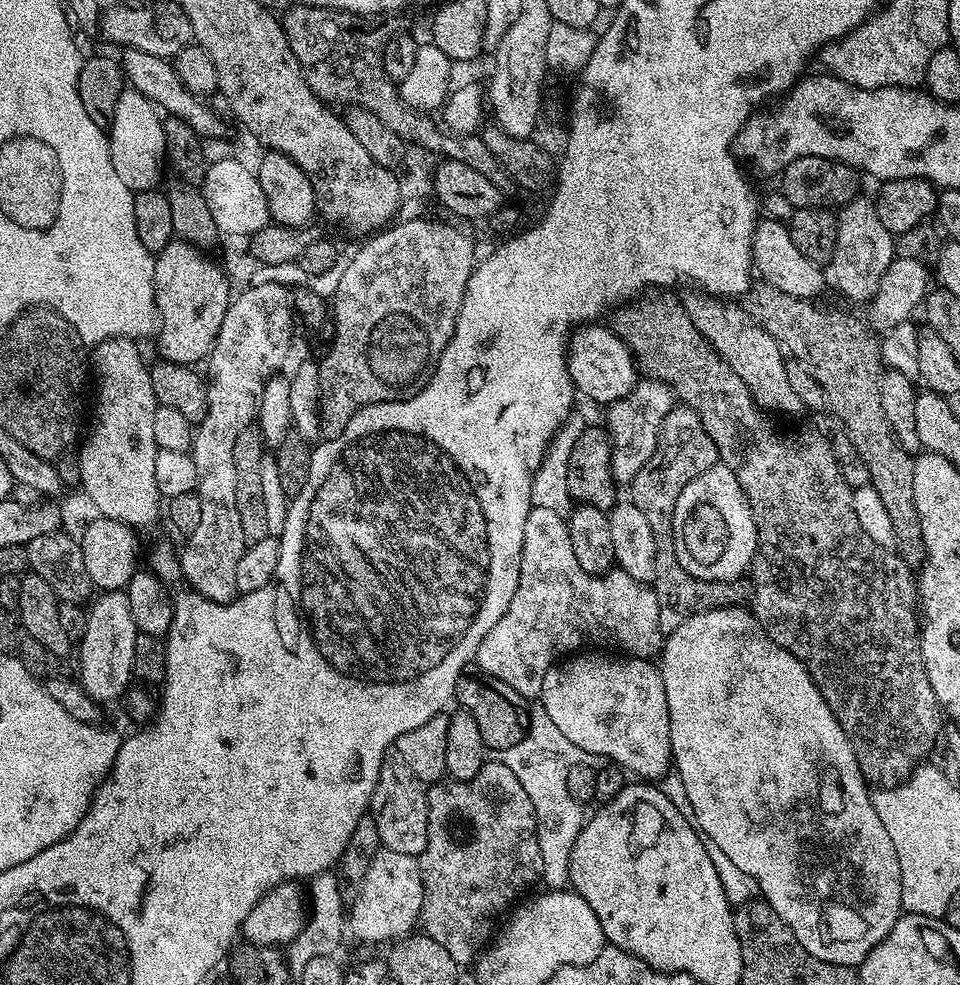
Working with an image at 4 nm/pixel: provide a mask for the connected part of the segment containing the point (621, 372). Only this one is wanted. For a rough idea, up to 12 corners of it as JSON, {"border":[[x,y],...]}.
{"border":[[611,327],[573,331],[573,389],[609,406],[634,390],[632,351]]}

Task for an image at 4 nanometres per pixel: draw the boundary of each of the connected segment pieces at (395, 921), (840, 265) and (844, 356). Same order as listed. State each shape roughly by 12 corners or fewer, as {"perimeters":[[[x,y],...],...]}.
{"perimeters":[[[384,848],[350,904],[350,932],[395,942],[417,927],[417,857]],[[871,199],[839,209],[830,284],[871,301],[894,236]],[[763,282],[752,321],[811,369],[890,514],[925,554],[916,461],[882,410],[880,340]]]}

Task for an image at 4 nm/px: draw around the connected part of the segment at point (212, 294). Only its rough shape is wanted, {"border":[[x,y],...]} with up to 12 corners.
{"border":[[178,238],[155,255],[159,357],[211,355],[223,267]]}

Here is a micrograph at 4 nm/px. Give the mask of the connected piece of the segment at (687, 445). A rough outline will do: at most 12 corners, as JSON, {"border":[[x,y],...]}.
{"border":[[676,406],[630,502],[654,530],[660,630],[710,604],[676,557],[674,506],[717,463],[698,414]]}

